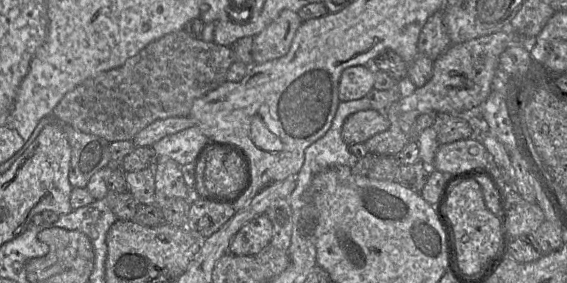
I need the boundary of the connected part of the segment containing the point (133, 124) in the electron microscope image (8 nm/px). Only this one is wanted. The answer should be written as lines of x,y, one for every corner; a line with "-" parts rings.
182,29
151,42
122,66
91,77
69,91
53,110
52,114
56,118
54,121
105,138
110,143
132,141
138,132
158,119
189,116
196,99
227,81
227,72
235,61
232,47
213,41
207,43
192,37

